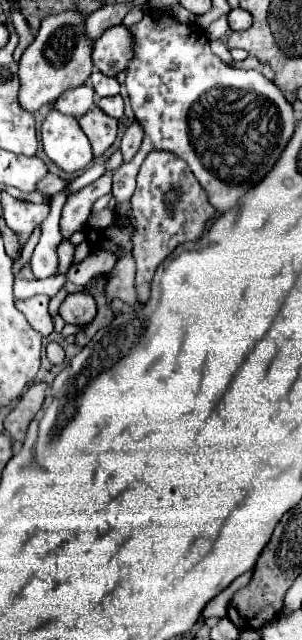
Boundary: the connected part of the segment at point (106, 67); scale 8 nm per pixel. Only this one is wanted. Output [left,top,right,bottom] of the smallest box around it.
[93,25,133,75]

